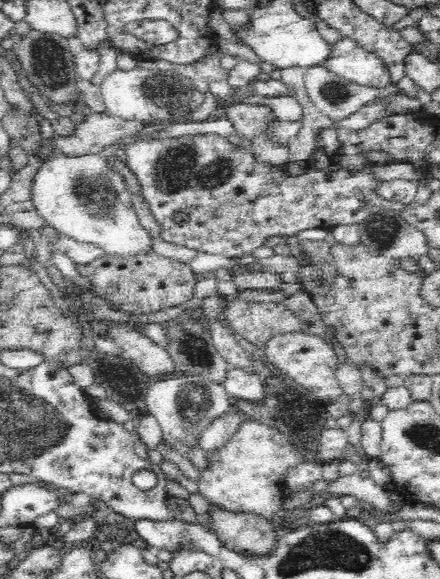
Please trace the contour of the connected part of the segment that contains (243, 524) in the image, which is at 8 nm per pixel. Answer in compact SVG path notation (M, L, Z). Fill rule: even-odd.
M212 506L207 515L221 543L242 554L267 553L278 538L273 523L253 513L233 513Z

